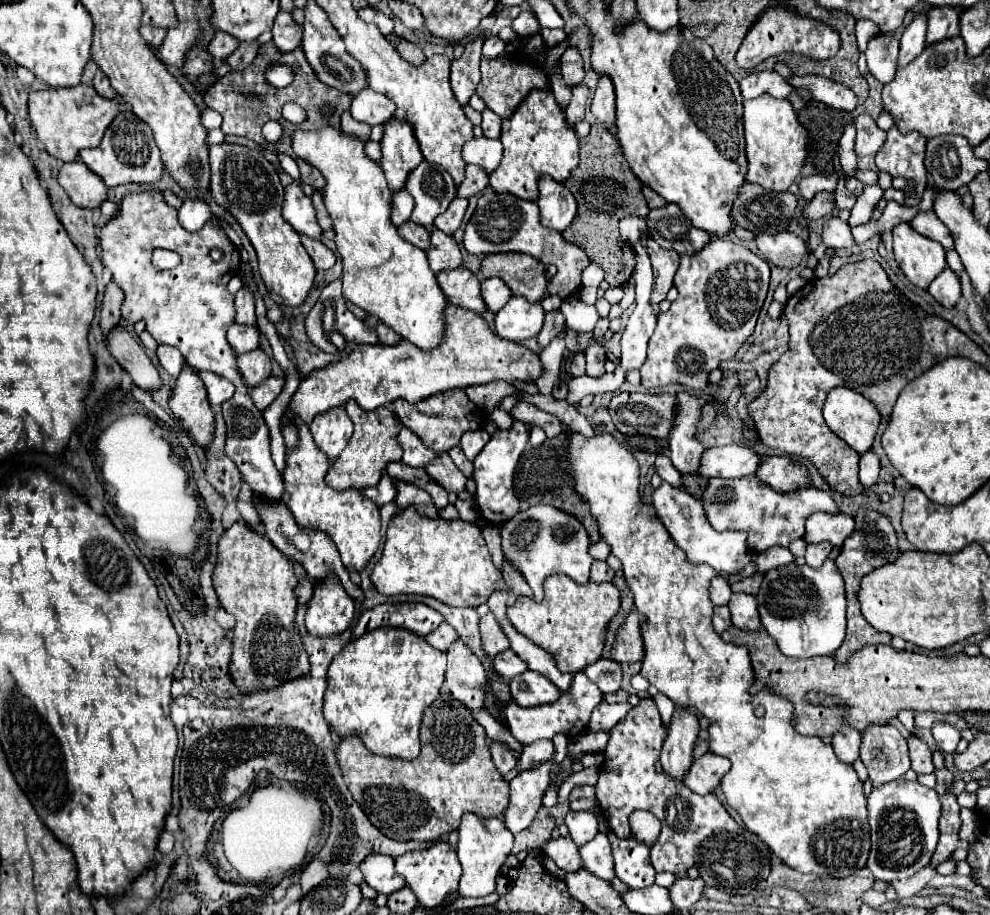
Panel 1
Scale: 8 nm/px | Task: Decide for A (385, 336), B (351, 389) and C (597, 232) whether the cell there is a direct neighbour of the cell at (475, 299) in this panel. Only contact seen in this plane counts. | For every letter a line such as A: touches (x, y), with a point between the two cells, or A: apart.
A: apart
B: touches (465, 308)
C: apart

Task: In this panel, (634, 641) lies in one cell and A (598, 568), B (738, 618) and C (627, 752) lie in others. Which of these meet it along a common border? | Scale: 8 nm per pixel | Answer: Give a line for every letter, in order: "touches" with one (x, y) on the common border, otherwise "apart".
A: apart
B: apart
C: apart

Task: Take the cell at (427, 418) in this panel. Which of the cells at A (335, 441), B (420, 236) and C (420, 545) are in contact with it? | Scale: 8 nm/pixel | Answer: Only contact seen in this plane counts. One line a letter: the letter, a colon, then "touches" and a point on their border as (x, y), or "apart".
A: apart
B: apart
C: apart

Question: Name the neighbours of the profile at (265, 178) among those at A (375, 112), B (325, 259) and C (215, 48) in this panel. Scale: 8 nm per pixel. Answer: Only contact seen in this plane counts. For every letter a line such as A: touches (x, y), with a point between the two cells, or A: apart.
A: apart
B: touches (307, 252)
C: apart

